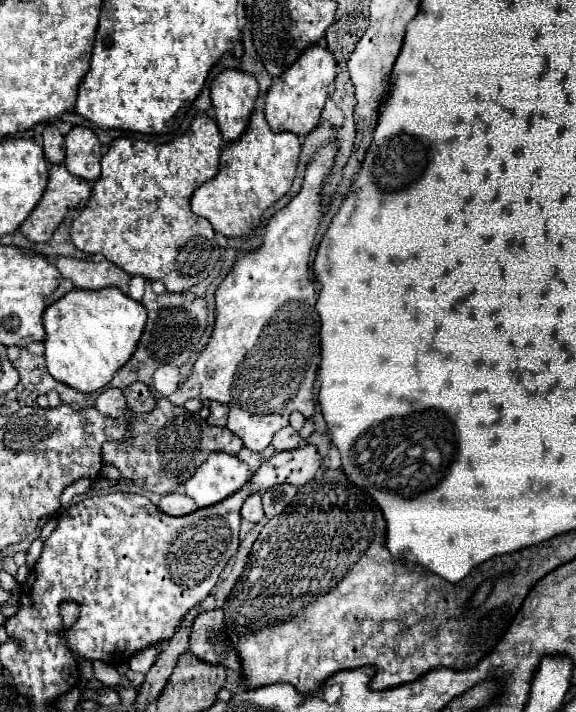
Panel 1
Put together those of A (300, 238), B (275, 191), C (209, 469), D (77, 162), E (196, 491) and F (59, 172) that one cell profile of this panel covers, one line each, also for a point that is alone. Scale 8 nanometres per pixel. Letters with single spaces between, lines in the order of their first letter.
A
B
C E
D
F

